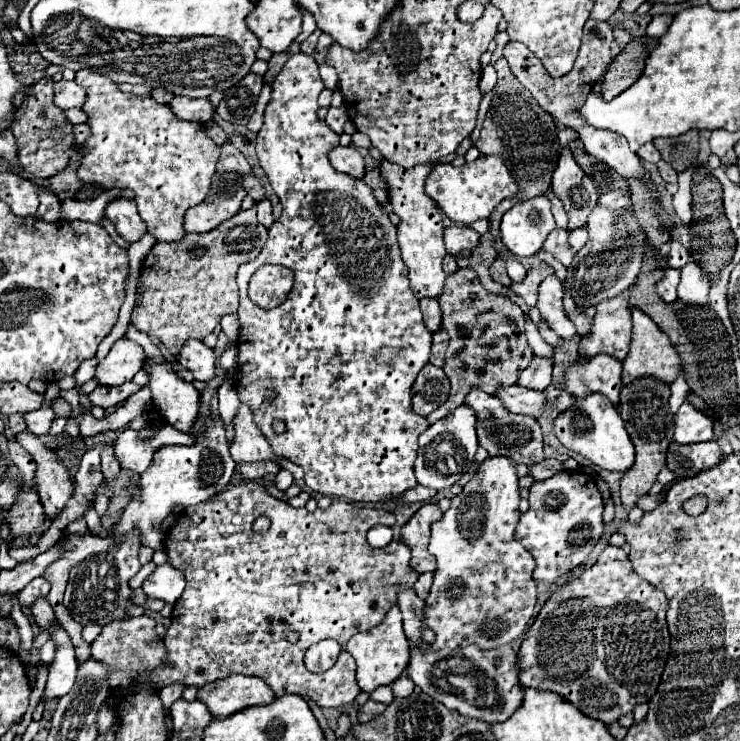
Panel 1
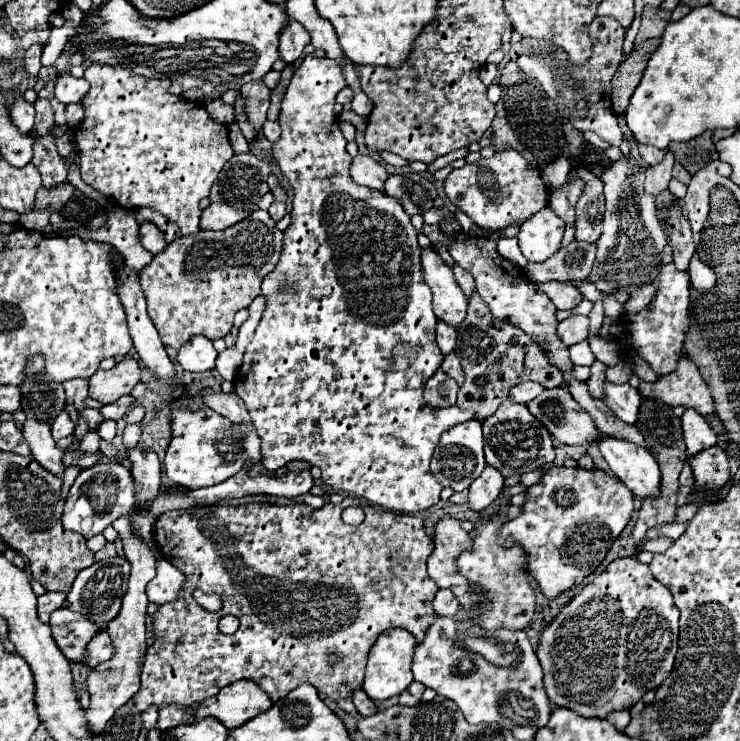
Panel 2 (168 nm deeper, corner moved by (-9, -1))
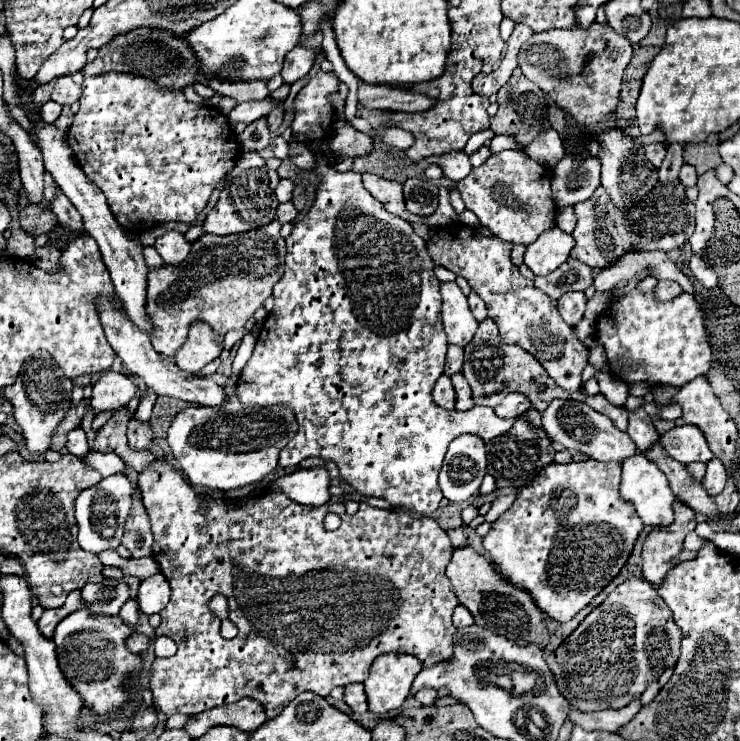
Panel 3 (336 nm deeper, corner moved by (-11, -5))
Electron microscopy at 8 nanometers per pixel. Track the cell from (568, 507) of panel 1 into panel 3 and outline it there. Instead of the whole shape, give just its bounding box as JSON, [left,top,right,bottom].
[482,458,644,622]

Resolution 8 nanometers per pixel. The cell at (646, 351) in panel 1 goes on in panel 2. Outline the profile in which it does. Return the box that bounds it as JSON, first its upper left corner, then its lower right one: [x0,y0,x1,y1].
[638,356,714,416]

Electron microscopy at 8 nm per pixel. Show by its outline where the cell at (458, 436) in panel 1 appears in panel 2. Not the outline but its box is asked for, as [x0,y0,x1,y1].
[430,420,486,492]

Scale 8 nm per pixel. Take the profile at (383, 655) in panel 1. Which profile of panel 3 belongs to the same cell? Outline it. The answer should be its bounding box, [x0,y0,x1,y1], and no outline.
[364,654,420,714]

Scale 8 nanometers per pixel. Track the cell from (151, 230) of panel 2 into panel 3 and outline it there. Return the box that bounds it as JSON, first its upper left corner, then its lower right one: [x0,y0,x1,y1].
[154,230,192,266]

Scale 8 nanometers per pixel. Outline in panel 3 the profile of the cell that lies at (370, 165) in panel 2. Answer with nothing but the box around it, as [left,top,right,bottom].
[362,174,414,222]

